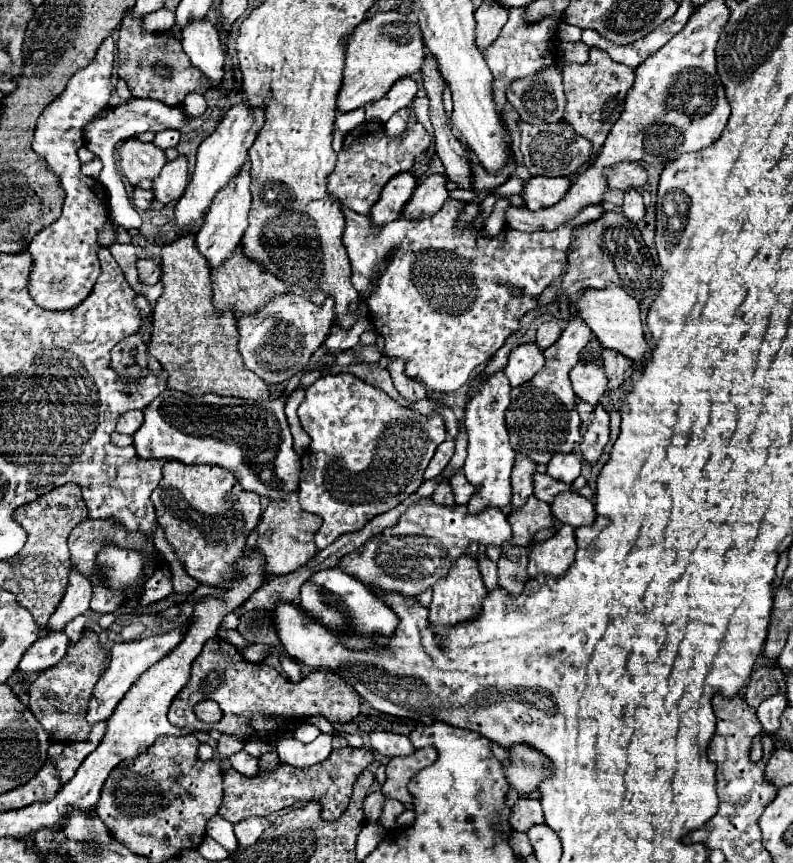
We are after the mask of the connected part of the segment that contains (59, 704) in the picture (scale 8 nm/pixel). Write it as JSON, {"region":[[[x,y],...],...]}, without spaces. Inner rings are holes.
{"region":[[[92,629],[82,631],[80,641],[68,645],[66,657],[42,671],[30,685],[28,695],[28,707],[34,713],[34,717],[40,721],[40,725],[50,735],[50,741],[54,743],[74,743],[74,741],[88,741],[90,735],[90,723],[86,719],[88,703],[92,697],[92,691],[104,671],[104,665],[108,661],[108,653],[102,649],[98,635]]]}

